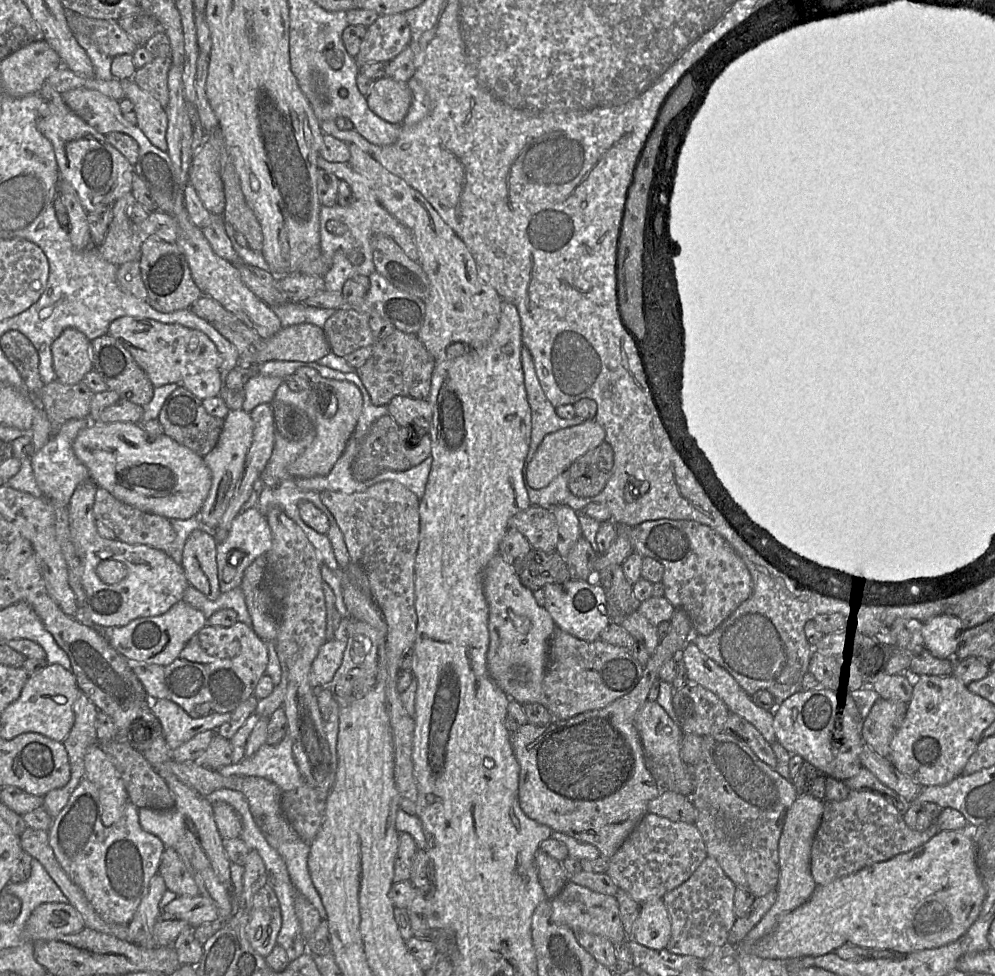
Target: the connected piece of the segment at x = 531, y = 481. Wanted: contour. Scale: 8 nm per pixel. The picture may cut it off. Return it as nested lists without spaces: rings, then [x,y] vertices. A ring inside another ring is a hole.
[[[587,420],[577,426],[546,435],[527,468],[528,484],[534,489],[547,487],[557,476],[567,471],[576,459],[603,442],[605,442],[605,431],[594,420]]]

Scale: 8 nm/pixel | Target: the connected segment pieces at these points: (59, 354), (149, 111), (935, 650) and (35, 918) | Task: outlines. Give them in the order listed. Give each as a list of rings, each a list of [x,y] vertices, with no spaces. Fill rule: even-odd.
[[[66,328],[51,345],[53,368],[57,380],[77,384],[93,369],[91,341],[79,330]]]
[[[133,79],[120,80],[124,97],[134,106],[136,125],[157,148],[167,152],[166,131],[168,118],[165,109],[149,93],[145,92]]]
[[[941,614],[922,622],[922,647],[934,657],[951,659],[954,657],[965,629],[959,618]]]
[[[43,903],[29,918],[25,937],[31,942],[50,941],[83,930],[84,922],[71,903]]]

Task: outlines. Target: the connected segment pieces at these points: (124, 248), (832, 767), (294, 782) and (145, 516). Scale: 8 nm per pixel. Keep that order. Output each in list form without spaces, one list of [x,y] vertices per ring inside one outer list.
[[[127,193],[113,204],[113,219],[104,241],[97,246],[100,255],[116,266],[139,258],[141,241],[134,236],[128,217],[128,208],[134,202],[133,195]]]
[[[817,686],[794,693],[776,707],[773,729],[777,741],[790,754],[800,755],[824,776],[841,781],[859,774],[864,767],[861,750],[866,743],[863,738],[865,718],[863,719],[839,694]]]
[[[288,733],[279,744],[265,743],[251,757],[215,771],[222,776],[261,777],[275,783],[283,793],[305,785],[292,754],[292,742]]]
[[[99,486],[96,488],[93,513],[95,519],[111,529],[118,540],[128,544],[147,545],[164,551],[176,538],[171,520],[126,504]]]

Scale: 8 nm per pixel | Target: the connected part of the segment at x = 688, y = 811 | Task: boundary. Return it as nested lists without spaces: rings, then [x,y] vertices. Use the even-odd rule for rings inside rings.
[[[662,789],[656,798],[649,801],[647,808],[647,812],[675,822],[695,823],[696,809],[691,798],[672,790]]]

